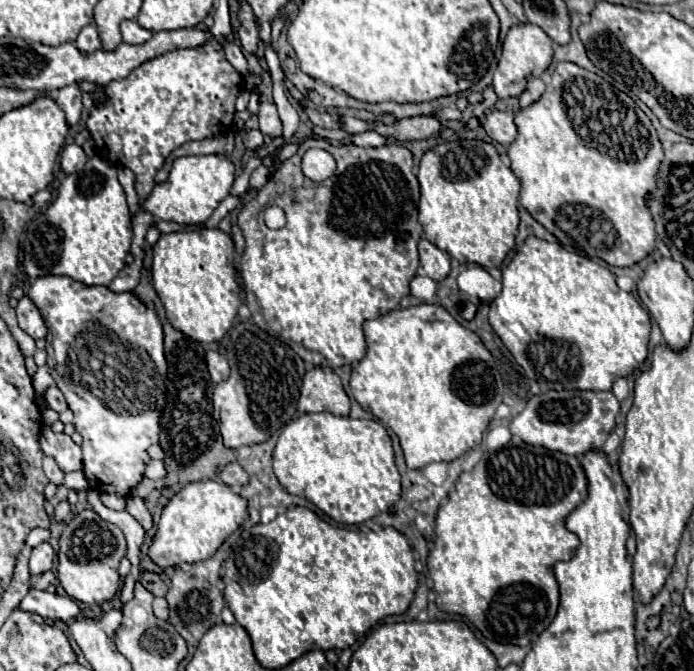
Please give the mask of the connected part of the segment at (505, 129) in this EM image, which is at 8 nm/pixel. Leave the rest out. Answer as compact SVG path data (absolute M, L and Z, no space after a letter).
M501 110L489 112L485 116L483 128L489 134L489 138L497 140L503 146L509 146L515 140L515 136L517 136L517 126L513 124L513 114L501 112Z

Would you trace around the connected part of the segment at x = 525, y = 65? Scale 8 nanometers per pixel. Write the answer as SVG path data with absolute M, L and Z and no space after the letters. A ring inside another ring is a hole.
M515 24L509 28L505 40L503 40L503 52L501 62L497 64L497 70L493 74L493 88L499 98L519 96L527 86L527 76L541 76L547 66L553 60L553 42L551 38L535 24Z

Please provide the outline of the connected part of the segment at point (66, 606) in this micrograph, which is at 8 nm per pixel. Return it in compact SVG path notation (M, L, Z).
M33 588L19 602L17 608L23 610L23 612L35 612L43 618L63 620L63 622L79 616L79 608L71 598L59 596L59 594L49 594L49 592L43 592L43 590L33 590Z

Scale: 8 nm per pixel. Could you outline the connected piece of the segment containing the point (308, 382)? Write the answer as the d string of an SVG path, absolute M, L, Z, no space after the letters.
M311 368L303 376L299 412L331 412L333 416L349 416L351 402L343 390L339 376L325 368Z

